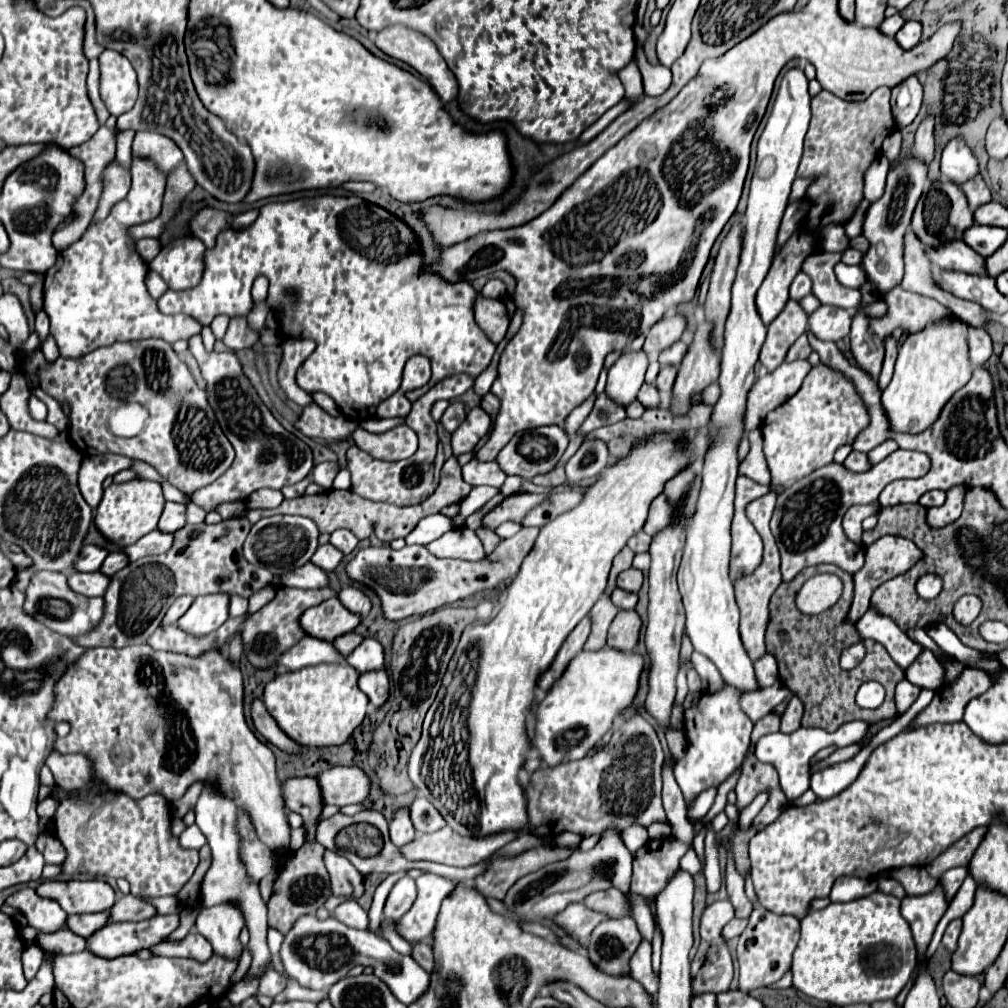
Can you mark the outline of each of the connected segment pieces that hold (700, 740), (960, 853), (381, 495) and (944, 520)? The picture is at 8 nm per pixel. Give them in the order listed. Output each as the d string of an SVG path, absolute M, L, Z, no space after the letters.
M723 682L721 690L717 690L713 694L703 692L697 706L687 710L687 712L695 712L693 714L693 728L689 726L689 730L687 730L687 726L685 726L687 752L681 760L677 760L675 770L673 770L675 780L677 780L687 802L693 800L693 796L703 792L705 788L719 786L743 762L743 756L745 756L749 742L751 742L753 722L739 706L741 696L743 696L743 690Z
M985 826L975 828L973 832L969 832L967 836L963 836L955 844L951 844L943 854L939 854L927 866L927 872L929 874L943 874L945 870L955 868L955 866L967 866L969 860L971 860L971 856L973 856L973 852L979 846L979 840L983 840L983 836L985 836Z
M469 374L449 376L441 380L439 384L435 384L435 388L431 388L425 396L421 396L421 400L413 404L411 414L407 416L407 426L417 432L419 448L411 458L397 462L377 460L369 456L367 452L363 452L356 444L351 443L347 452L347 470L351 472L351 492L365 496L369 500L375 500L375 502L389 502L395 506L413 506L427 500L435 492L433 458L437 450L437 422L431 416L431 406L441 398L459 398L461 394L473 388L473 382L475 378Z
M953 486L947 490L947 500L939 508L929 508L927 520L931 526L945 526L953 522L961 510L963 510L963 496L965 496L965 486Z

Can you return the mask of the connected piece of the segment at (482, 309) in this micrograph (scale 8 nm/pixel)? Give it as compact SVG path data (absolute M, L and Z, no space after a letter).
M477 294L473 312L475 312L477 324L481 320L481 328L485 328L489 324L489 334L487 336L491 338L491 342L501 344L501 340L507 334L507 326L509 326L509 316L507 316L505 304L501 300L493 300L493 298L485 298L485 296Z

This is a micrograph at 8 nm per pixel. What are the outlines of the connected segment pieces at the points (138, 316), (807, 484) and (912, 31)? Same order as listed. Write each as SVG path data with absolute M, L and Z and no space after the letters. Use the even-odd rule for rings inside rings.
M133 156L131 178L133 182L127 198L117 202L105 220L91 222L75 244L59 252L55 266L45 274L45 314L49 316L51 336L63 358L81 358L101 346L141 338L163 338L173 344L201 332L201 324L191 316L165 316L159 312L157 302L145 286L149 266L137 252L137 240L129 234L131 226L153 220L157 212L161 212L167 174L151 160Z
M897 450L891 456L887 456L883 462L875 464L873 468L869 464L867 454L851 452L843 466L835 462L827 464L811 472L803 480L795 482L793 486L785 488L777 496L777 506L771 520L771 532L781 550L783 582L791 582L803 568L815 564L835 564L841 570L855 574L863 566L863 554L865 554L861 546L861 532L863 532L861 522L867 516L875 516L879 512L881 506L875 500L879 498L881 490L897 478L921 478L927 472L925 468L931 468L931 460L923 452ZM855 472L865 472L865 474L855 474ZM853 504L867 504L867 506L849 508ZM849 540L853 542L849 544Z
M909 20L909 22L895 34L895 40L897 40L897 44L899 44L903 50L911 50L911 48L917 46L919 40L921 40L921 24Z

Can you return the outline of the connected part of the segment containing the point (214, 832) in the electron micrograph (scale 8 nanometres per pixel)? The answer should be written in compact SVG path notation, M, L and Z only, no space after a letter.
M209 784L203 786L201 798L195 806L195 824L205 834L211 850L213 850L213 864L205 874L201 896L203 906L215 906L215 904L233 904L241 910L245 918L245 926L249 930L249 952L251 952L251 966L247 970L245 978L257 978L265 972L267 966L271 966L271 952L267 946L267 906L259 892L259 882L249 880L245 864L241 862L241 836L237 832L237 808L233 808L233 800L225 800L225 796L217 796Z

